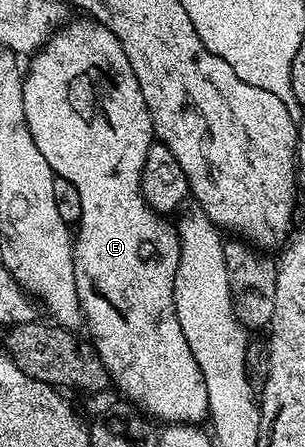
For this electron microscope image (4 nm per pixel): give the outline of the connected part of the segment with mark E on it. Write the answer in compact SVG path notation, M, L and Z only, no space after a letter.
M92 18L70 19L68 23L57 29L39 52L32 53L30 64L23 76L23 114L27 114L27 126L31 130L31 138L35 138L35 146L47 158L47 166L60 179L71 182L75 190L79 190L81 199L81 219L75 232L73 245L73 265L75 266L75 290L81 299L81 309L85 312L85 324L93 337L93 349L99 354L103 366L109 371L109 379L122 392L122 397L136 404L146 416L165 424L201 424L208 417L209 403L207 402L207 382L203 382L203 374L199 370L199 362L195 362L195 354L191 354L191 346L187 346L187 338L183 338L183 330L179 326L179 318L173 305L175 290L175 274L179 270L181 243L174 221L161 215L145 201L141 192L141 171L147 160L148 148L153 145L153 123L147 110L147 102L143 102L143 90L139 90L139 78L135 78L135 70L131 70L131 62L127 62L127 54L107 30L107 26L98 24Z

